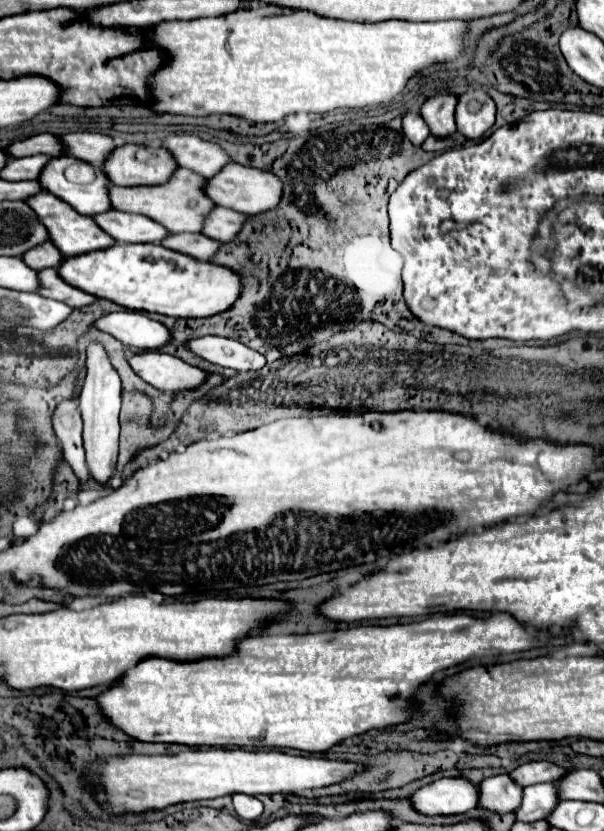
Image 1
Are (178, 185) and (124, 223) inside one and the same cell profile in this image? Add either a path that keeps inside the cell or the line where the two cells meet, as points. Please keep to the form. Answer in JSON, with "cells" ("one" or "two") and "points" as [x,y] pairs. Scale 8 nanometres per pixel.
{"cells":"two","points":[[112,209],[147,216],[147,218],[162,224],[170,234]]}

